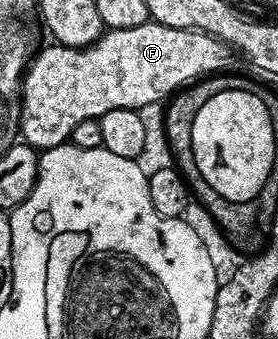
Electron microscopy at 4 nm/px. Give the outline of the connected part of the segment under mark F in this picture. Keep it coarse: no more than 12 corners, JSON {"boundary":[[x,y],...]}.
{"boundary":[[151,20],[35,51],[19,137],[65,145],[82,120],[163,103],[238,62]]}

